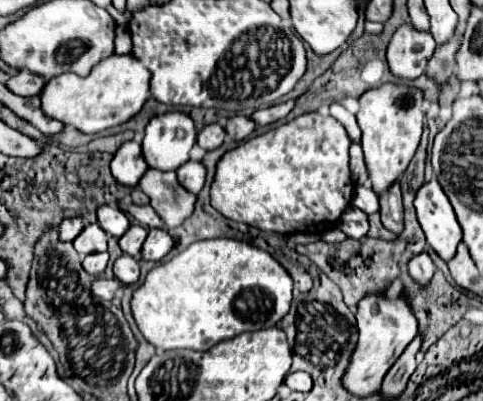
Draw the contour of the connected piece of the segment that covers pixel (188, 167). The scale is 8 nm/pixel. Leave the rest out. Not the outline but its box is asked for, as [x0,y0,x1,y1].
[175,161,205,195]

